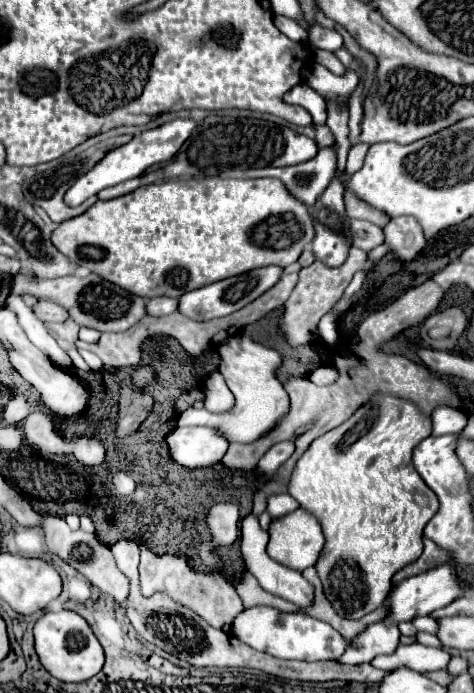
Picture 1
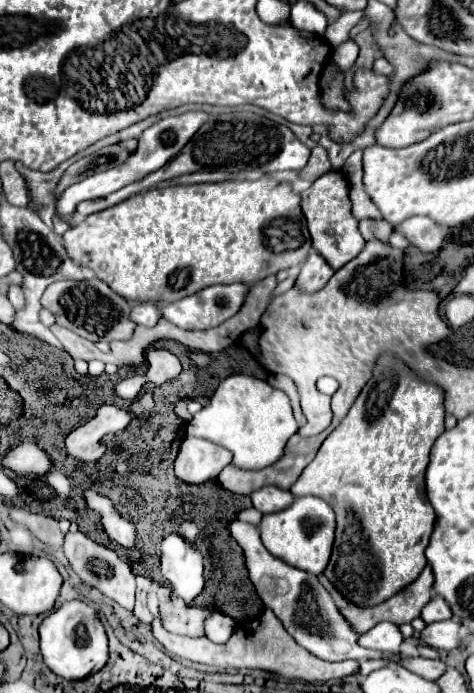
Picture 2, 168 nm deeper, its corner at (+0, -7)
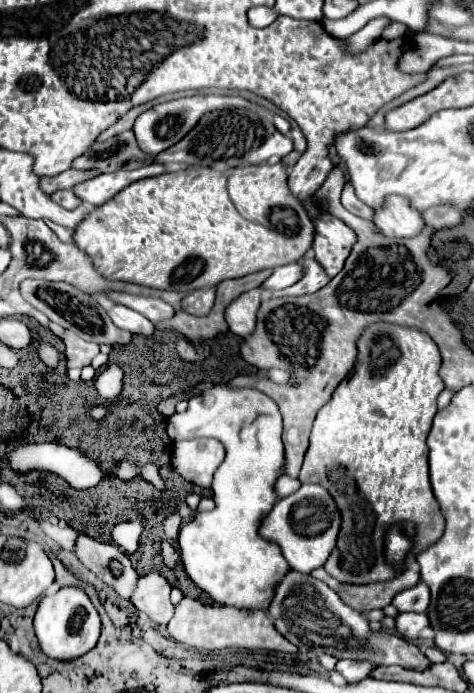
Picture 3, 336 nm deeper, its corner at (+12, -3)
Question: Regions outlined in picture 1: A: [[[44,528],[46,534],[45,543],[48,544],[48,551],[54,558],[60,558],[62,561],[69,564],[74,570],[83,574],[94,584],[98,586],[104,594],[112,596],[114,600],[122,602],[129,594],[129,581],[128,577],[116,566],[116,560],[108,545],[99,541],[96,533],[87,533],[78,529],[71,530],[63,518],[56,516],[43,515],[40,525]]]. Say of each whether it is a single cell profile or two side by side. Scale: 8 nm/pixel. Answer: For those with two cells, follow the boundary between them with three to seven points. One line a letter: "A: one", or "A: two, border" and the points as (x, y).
A: one

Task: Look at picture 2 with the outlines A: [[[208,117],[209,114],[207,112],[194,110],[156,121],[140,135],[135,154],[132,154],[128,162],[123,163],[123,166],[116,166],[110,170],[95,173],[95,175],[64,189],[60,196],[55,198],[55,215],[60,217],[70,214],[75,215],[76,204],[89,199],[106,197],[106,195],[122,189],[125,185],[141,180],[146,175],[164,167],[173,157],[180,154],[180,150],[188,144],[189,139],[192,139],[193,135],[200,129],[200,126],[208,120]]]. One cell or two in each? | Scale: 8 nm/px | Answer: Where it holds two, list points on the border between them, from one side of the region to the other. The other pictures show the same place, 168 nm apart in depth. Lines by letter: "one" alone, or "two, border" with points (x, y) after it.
A: one

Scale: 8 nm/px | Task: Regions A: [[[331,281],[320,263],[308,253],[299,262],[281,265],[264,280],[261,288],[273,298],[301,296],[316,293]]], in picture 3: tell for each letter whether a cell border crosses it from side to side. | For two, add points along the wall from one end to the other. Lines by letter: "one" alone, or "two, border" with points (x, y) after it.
A: two, border (298, 263), (302, 266), (300, 276), (291, 285), (279, 288), (271, 294)

